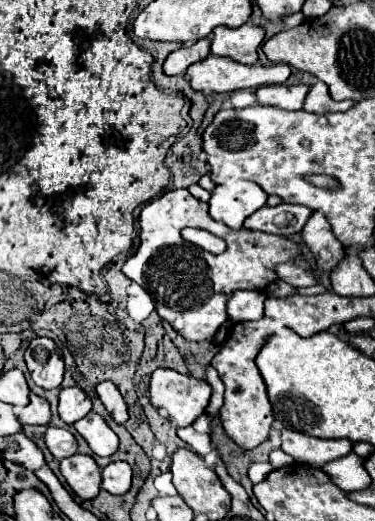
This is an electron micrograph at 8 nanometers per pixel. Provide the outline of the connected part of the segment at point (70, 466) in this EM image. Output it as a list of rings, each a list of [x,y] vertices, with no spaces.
[[[73,454],[61,460],[61,474],[71,490],[83,500],[95,498],[101,490],[101,468],[91,456]]]

